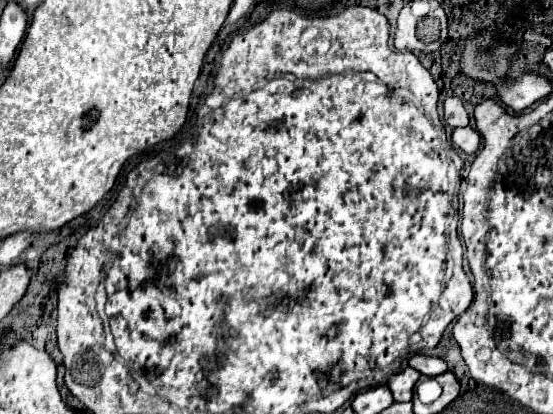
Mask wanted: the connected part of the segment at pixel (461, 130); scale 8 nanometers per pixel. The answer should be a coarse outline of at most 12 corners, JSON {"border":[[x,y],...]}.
{"border":[[457,127],[453,143],[465,153],[475,153],[479,133],[475,129]]}

